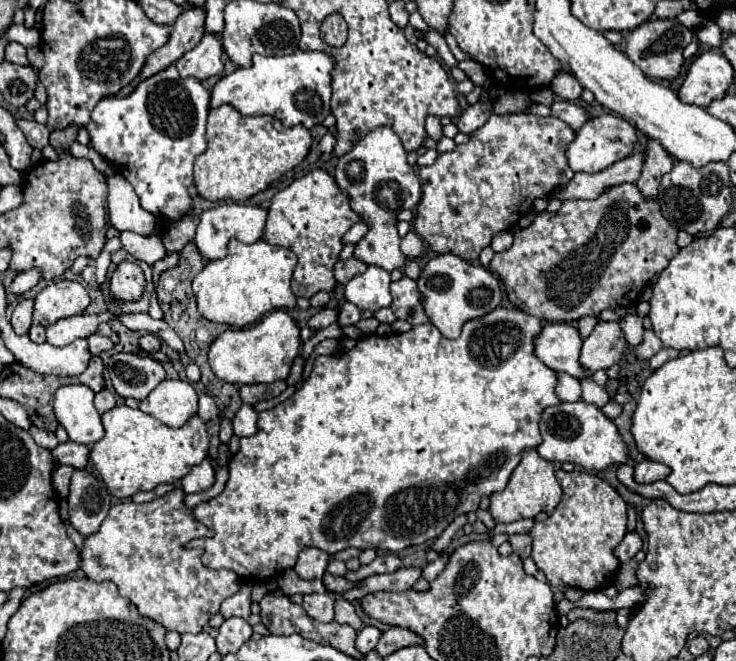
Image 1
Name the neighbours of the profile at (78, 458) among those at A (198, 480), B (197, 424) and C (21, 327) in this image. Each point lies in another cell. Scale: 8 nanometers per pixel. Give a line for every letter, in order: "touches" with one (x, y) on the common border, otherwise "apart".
A: apart
B: touches (88, 456)
C: apart

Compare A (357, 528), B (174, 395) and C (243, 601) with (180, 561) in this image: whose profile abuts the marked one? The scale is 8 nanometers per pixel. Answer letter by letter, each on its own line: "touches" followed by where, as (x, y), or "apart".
A: touches (202, 548)
B: apart
C: touches (229, 596)

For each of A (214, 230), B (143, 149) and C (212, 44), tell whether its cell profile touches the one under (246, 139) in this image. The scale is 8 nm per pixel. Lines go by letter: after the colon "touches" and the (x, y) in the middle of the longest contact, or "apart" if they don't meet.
A: touches (233, 201)
B: touches (203, 151)
C: apart

